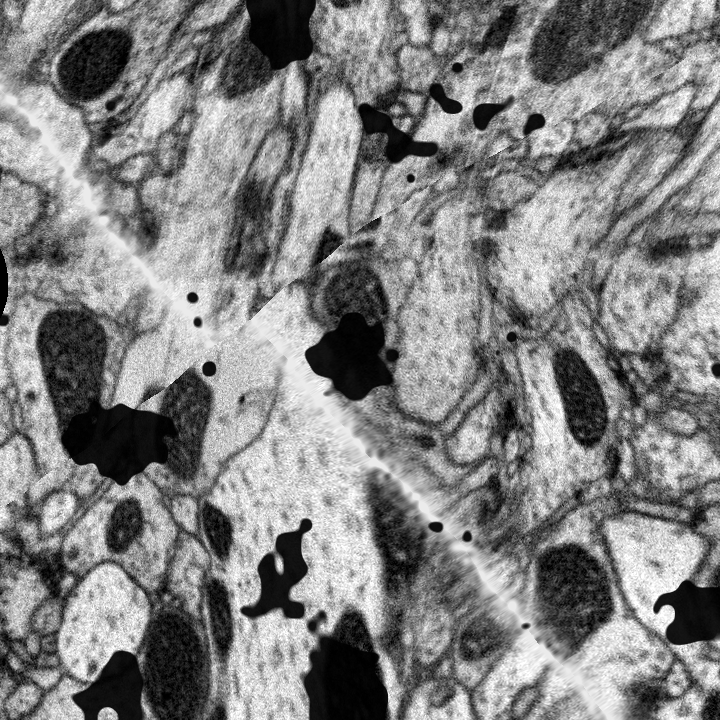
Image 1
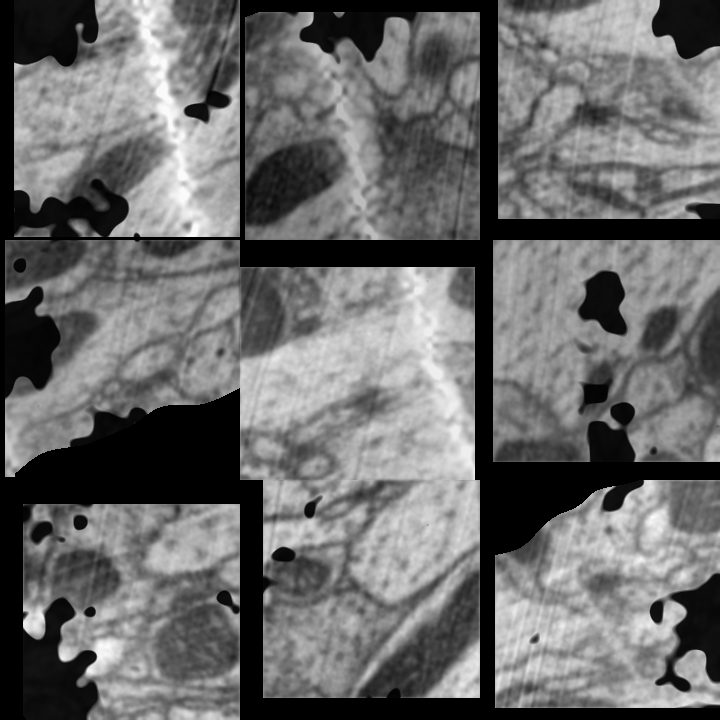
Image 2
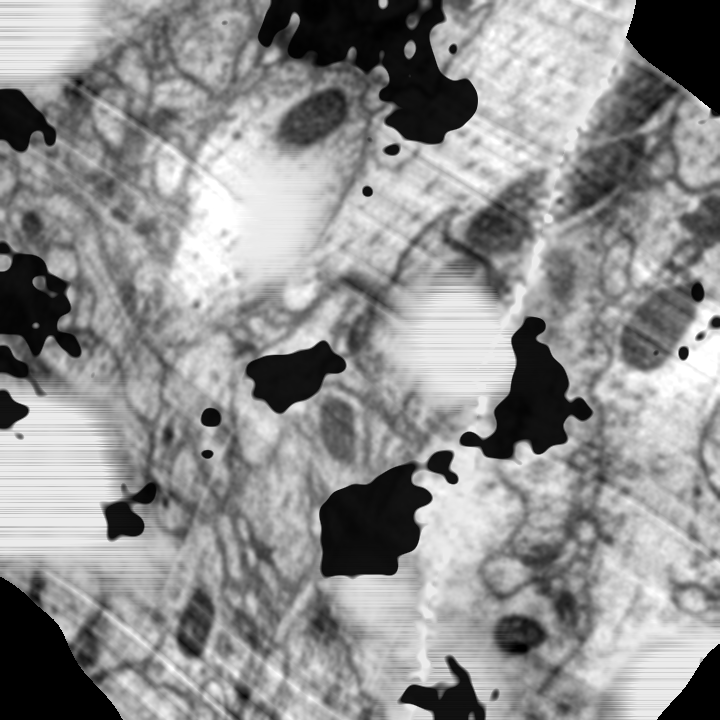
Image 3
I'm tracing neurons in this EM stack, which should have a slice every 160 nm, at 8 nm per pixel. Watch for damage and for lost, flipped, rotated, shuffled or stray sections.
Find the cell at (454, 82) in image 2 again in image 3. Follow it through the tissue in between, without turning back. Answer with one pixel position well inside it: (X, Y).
(659, 221)

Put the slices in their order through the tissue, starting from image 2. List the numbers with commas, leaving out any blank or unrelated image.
2, 1, 3

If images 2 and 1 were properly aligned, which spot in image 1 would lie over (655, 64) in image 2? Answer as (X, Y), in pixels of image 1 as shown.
(501, 222)

